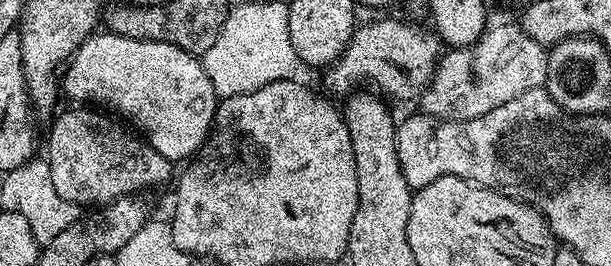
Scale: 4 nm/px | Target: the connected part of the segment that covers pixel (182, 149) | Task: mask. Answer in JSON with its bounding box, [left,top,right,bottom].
[62,32,218,164]

